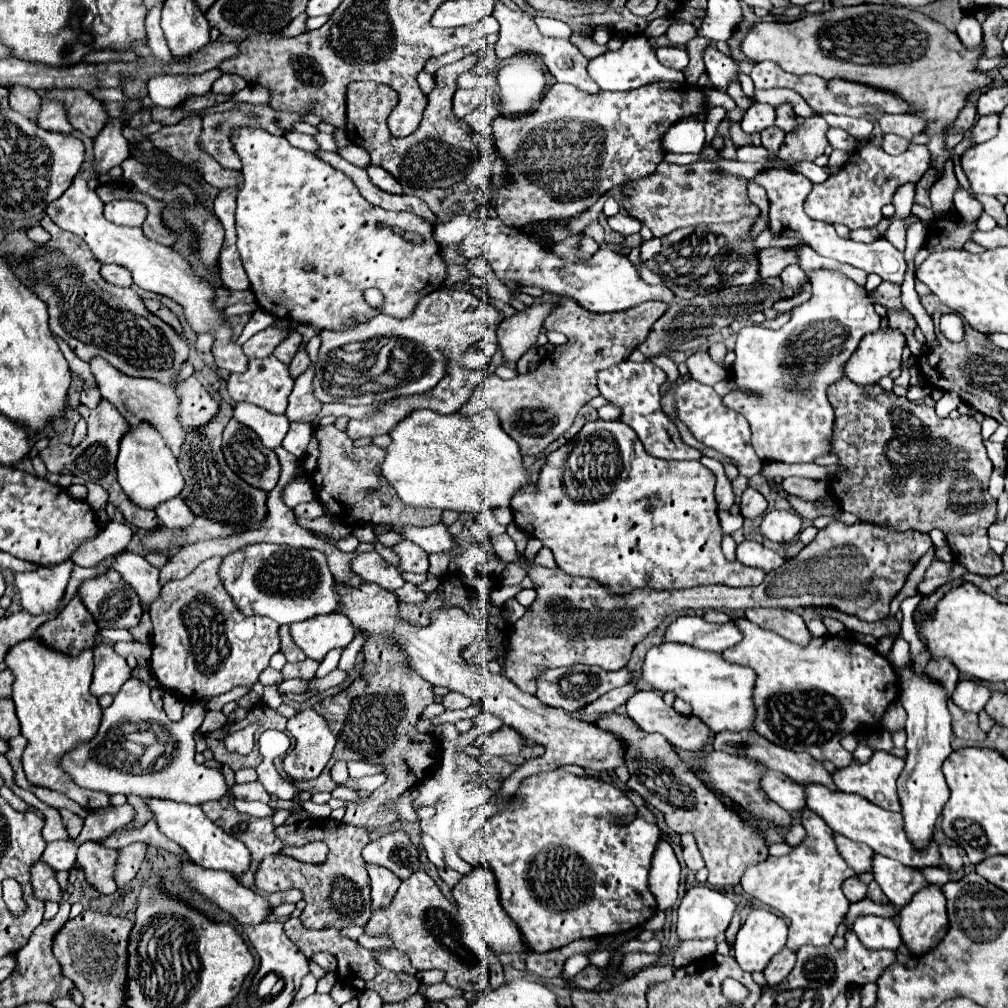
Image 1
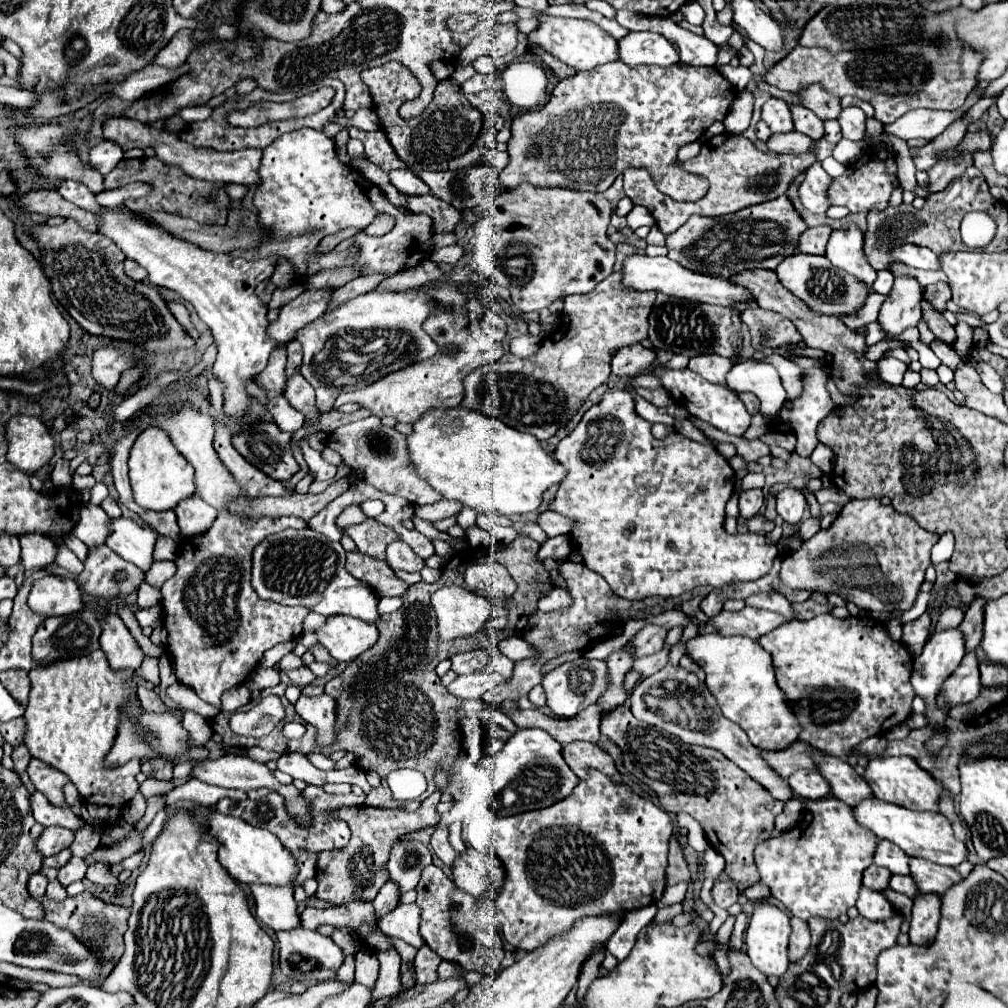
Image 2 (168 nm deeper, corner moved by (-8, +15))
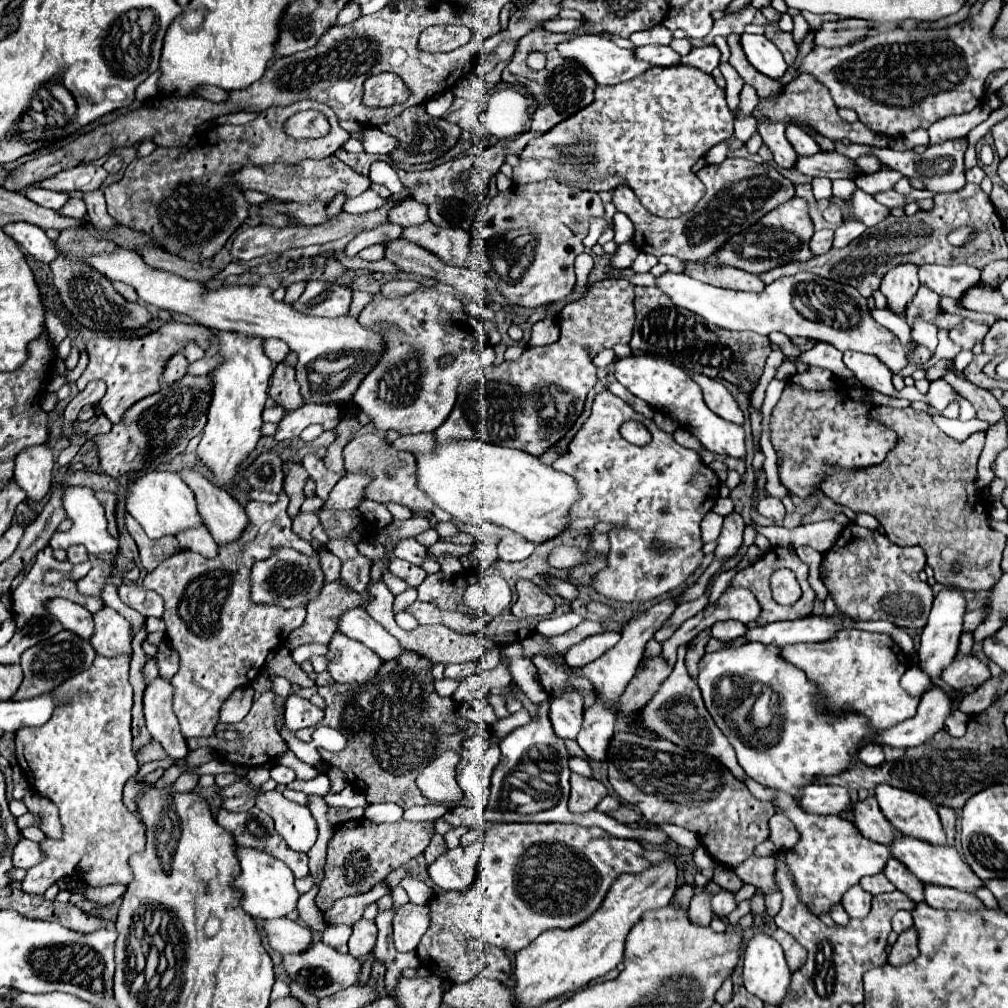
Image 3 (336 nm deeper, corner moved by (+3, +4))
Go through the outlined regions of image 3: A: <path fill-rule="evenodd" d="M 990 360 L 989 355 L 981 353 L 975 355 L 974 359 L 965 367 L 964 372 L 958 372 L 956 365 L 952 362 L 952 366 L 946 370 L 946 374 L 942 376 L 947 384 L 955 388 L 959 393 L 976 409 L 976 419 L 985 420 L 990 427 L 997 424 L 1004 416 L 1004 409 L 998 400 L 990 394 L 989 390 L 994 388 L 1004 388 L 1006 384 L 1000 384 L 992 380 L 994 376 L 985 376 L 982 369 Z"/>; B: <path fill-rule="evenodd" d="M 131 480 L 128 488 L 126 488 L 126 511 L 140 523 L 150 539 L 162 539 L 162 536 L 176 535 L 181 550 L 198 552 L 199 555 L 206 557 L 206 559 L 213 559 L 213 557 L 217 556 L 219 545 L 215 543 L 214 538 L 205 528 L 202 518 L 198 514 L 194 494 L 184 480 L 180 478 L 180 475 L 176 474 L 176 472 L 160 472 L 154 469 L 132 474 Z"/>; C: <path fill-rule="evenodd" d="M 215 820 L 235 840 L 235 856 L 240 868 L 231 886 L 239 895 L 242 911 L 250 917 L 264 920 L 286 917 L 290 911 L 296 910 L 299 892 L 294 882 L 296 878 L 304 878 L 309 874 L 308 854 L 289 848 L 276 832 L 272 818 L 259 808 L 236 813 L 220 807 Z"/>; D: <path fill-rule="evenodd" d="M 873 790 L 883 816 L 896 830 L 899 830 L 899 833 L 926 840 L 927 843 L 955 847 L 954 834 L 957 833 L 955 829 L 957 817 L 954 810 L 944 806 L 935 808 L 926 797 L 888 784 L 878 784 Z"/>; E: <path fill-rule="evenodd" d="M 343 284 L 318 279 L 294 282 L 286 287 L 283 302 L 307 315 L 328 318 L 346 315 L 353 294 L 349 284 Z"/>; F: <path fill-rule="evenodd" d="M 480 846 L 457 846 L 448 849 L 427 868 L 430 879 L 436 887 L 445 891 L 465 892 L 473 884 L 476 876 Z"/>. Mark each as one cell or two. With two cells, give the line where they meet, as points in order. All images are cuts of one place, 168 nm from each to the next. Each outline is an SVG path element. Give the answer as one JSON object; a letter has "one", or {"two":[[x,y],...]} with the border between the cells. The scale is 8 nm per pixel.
{"A":{"two":[[962,373],[977,385],[988,390]]},"B":{"two":[[202,523],[188,527],[176,535]]},"C":{"two":[[235,844],[254,847],[277,857],[295,878]]},"D":{"two":[[936,808],[941,826],[947,844]]},"E":{"two":[[307,282],[300,295],[288,304]]},"F":"one"}

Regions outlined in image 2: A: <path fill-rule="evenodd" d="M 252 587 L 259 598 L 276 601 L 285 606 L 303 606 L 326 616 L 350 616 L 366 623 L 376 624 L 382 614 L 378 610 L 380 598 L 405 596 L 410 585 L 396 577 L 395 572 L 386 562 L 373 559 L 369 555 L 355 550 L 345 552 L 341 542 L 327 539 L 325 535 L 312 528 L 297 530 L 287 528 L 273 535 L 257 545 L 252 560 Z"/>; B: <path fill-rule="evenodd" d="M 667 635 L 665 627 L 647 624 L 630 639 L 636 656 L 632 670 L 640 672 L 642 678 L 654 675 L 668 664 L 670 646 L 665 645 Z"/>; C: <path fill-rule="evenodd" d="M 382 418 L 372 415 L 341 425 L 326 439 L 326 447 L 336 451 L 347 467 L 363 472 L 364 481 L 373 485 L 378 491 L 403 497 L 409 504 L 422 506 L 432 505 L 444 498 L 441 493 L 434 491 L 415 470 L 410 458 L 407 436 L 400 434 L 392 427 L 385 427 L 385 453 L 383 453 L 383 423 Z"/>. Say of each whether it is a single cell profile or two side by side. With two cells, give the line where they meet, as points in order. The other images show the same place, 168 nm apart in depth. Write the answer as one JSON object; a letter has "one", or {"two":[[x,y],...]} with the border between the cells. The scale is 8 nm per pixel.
{"A":{"two":[[346,552],[346,570],[366,584],[379,598]]},"B":{"two":[[664,644],[655,652],[636,659]]},"C":"one"}

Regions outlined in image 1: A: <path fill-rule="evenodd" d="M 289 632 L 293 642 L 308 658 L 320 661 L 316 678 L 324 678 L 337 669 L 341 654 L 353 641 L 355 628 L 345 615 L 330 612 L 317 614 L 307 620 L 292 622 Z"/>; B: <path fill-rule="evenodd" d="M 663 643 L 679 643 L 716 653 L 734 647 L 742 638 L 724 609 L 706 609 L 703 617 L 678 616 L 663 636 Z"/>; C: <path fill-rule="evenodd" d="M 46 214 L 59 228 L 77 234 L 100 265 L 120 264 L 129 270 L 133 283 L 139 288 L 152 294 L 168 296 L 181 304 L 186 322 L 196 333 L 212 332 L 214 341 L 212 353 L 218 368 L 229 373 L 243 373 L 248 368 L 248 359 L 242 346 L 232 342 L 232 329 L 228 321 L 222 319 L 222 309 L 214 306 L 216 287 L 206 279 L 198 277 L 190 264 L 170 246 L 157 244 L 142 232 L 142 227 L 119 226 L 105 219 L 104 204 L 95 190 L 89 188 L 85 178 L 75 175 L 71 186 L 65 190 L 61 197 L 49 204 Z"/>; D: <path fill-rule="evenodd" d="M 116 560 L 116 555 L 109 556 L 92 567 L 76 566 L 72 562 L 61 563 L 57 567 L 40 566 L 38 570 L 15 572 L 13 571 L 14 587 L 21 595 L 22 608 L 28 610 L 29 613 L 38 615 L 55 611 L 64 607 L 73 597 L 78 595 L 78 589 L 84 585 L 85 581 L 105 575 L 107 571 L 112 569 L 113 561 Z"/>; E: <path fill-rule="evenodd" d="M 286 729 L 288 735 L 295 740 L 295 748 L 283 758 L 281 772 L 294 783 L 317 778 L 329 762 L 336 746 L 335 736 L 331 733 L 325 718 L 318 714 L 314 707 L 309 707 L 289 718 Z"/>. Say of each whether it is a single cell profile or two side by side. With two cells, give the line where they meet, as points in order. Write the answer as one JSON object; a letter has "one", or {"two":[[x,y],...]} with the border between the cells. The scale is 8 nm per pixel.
{"A":{"two":[[343,649],[339,647],[331,649],[322,658],[322,661]]},"B":{"two":[[702,618],[714,623],[730,621]]},"C":"one","D":{"two":[[75,565],[70,571],[70,576],[59,602],[60,607]]},"E":"one"}

